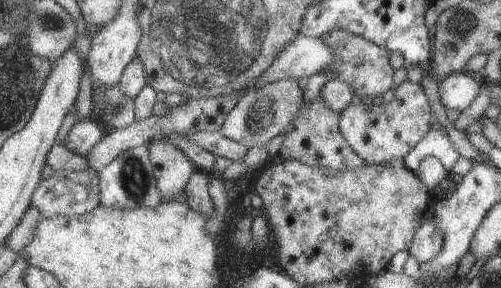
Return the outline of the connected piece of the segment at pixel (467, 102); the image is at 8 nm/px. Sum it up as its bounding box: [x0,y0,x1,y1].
[439,70,485,113]

